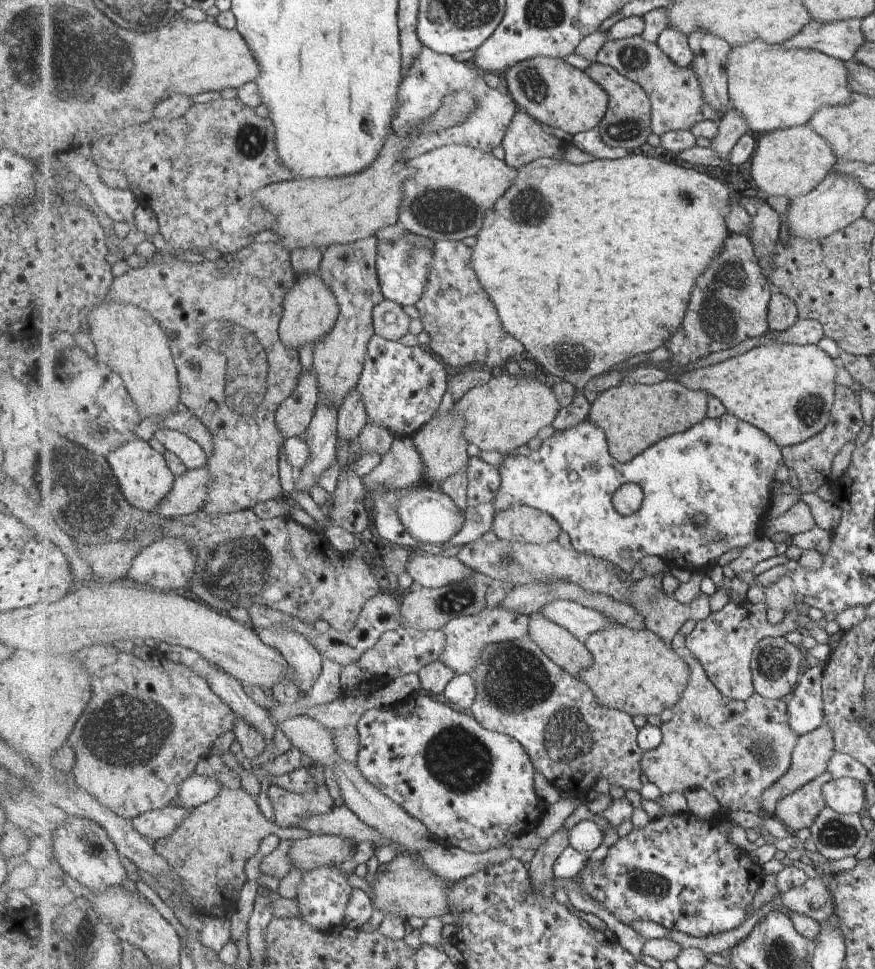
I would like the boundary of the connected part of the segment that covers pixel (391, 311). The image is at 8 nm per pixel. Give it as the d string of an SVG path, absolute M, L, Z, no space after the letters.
M384 299L374 311L374 329L377 335L390 341L401 340L411 326L409 314L397 302Z

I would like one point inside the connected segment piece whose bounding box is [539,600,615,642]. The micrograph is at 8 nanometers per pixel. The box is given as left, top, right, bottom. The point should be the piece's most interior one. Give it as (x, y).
(582, 621)

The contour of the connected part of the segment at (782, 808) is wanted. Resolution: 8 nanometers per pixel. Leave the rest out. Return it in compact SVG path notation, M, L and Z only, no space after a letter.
M825 771L815 780L783 797L777 803L774 816L791 834L798 834L803 829L810 829L815 819L827 806L824 799L824 784L832 779L832 774Z

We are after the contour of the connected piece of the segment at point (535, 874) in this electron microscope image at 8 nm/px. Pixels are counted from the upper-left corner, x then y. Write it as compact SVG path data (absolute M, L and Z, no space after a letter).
M561 828L544 839L533 856L529 877L533 885L541 887L555 880L554 866L561 853L570 845L569 831Z

